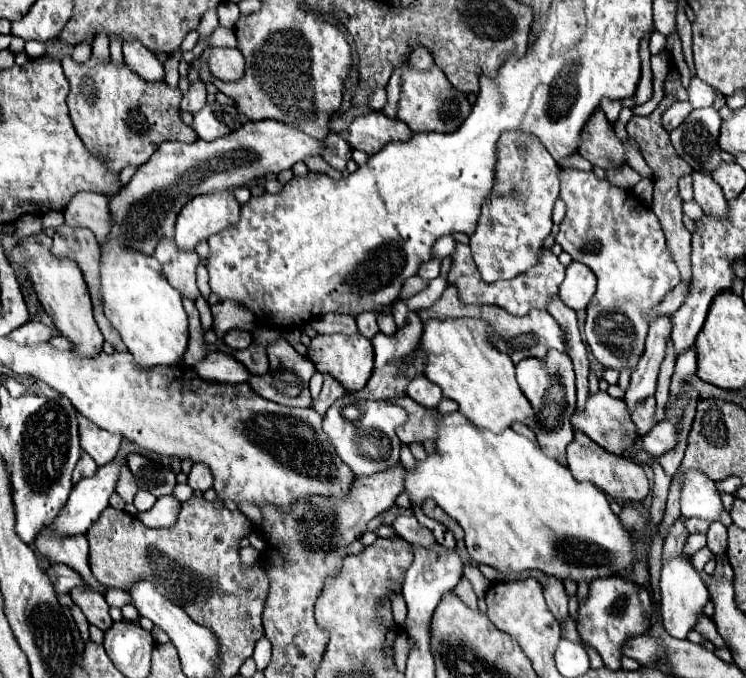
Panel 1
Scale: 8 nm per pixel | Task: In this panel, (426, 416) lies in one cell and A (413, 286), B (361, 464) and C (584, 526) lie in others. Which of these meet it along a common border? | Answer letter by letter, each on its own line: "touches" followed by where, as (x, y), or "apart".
A: apart
B: touches (401, 424)
C: touches (437, 427)

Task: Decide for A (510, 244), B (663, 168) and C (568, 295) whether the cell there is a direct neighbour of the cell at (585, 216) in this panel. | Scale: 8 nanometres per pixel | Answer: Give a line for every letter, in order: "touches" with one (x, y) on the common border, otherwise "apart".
A: touches (559, 182)
B: touches (666, 241)
C: touches (595, 277)

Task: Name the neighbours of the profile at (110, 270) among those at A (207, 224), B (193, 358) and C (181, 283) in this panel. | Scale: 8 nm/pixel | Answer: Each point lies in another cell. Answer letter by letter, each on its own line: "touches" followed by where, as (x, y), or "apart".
A: apart
B: touches (187, 327)
C: touches (166, 277)

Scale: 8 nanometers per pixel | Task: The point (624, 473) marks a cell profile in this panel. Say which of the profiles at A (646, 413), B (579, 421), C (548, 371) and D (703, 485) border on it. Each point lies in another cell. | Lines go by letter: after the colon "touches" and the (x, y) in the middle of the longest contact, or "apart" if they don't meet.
A: apart
B: touches (598, 443)
C: touches (570, 441)
D: apart

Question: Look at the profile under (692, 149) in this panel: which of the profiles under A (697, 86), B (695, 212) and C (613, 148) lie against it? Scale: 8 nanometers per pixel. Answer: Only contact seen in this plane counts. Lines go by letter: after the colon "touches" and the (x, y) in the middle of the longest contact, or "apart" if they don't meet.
A: touches (702, 107)
B: apart
C: apart

